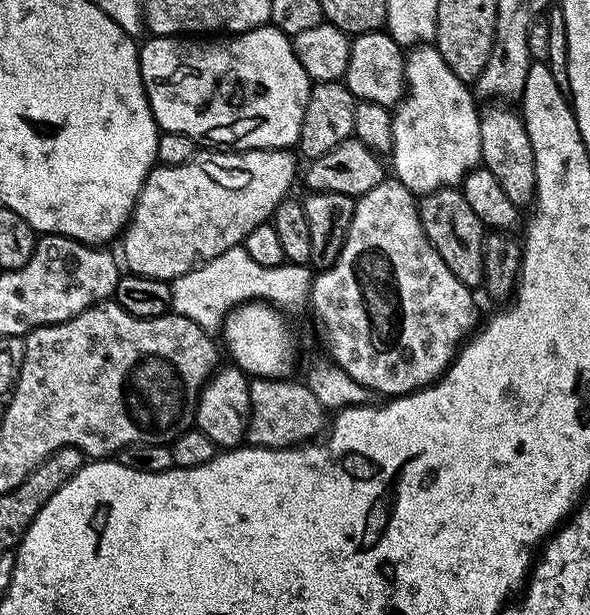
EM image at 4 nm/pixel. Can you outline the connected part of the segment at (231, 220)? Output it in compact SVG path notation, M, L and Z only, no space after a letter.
M283 148L208 151L212 152L197 151L185 164L156 166L148 173L122 233L122 260L128 272L171 282L197 264L205 264L226 250L241 247L254 226L271 221L274 210L289 195L288 187L298 180L297 157Z

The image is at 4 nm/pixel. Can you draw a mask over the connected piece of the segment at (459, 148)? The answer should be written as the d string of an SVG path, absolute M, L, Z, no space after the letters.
M416 46L404 62L404 96L392 115L393 142L390 168L413 194L459 185L464 173L481 163L480 112L473 89L446 66L434 46Z

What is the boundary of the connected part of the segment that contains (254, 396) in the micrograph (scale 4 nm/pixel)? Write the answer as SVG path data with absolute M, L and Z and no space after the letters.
M256 378L249 383L252 415L248 418L247 443L261 448L281 447L280 432L288 442L304 442L326 424L326 409L314 398L307 383L293 378Z

